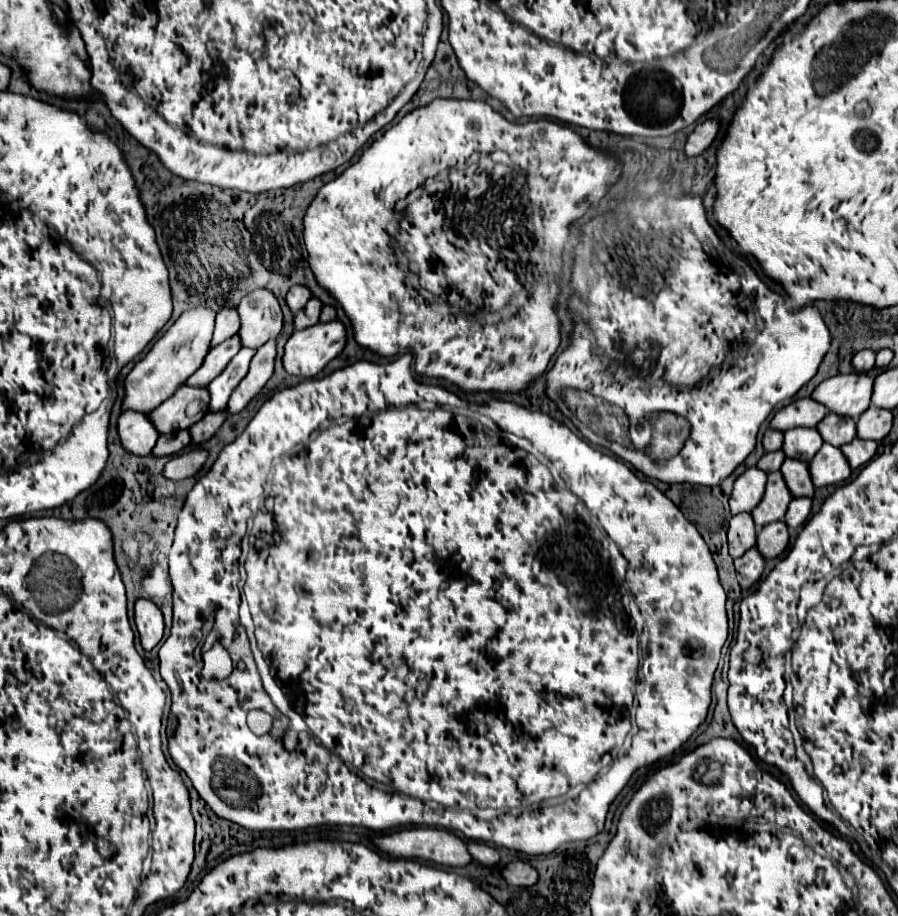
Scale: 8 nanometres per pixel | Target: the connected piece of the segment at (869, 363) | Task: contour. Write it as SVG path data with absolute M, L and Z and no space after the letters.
M862 349L862 351L858 351L858 353L852 357L852 367L854 367L858 373L868 373L868 371L874 369L874 357L876 357L874 351Z

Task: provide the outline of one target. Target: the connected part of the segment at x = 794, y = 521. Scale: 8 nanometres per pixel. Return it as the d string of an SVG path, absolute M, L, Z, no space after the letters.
M792 499L790 505L788 505L784 523L786 523L790 529L800 527L800 525L808 519L810 509L812 509L812 501L810 501L810 499Z

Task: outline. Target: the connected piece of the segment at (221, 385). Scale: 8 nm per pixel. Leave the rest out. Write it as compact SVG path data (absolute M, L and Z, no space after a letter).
M242 347L240 353L230 361L230 365L208 385L208 393L210 393L208 413L218 413L218 411L226 409L230 393L236 389L236 385L242 381L242 377L246 377L246 369L248 369L254 353L256 353L254 349Z

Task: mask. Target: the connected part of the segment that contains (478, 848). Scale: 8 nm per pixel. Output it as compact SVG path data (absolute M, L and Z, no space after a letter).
M468 843L468 853L476 863L486 865L486 867L492 867L492 865L496 865L500 861L498 851L484 845L484 843Z

